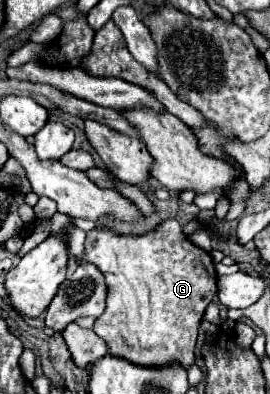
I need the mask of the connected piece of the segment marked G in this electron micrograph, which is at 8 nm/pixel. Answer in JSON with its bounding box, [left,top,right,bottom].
[85,220,217,368]

